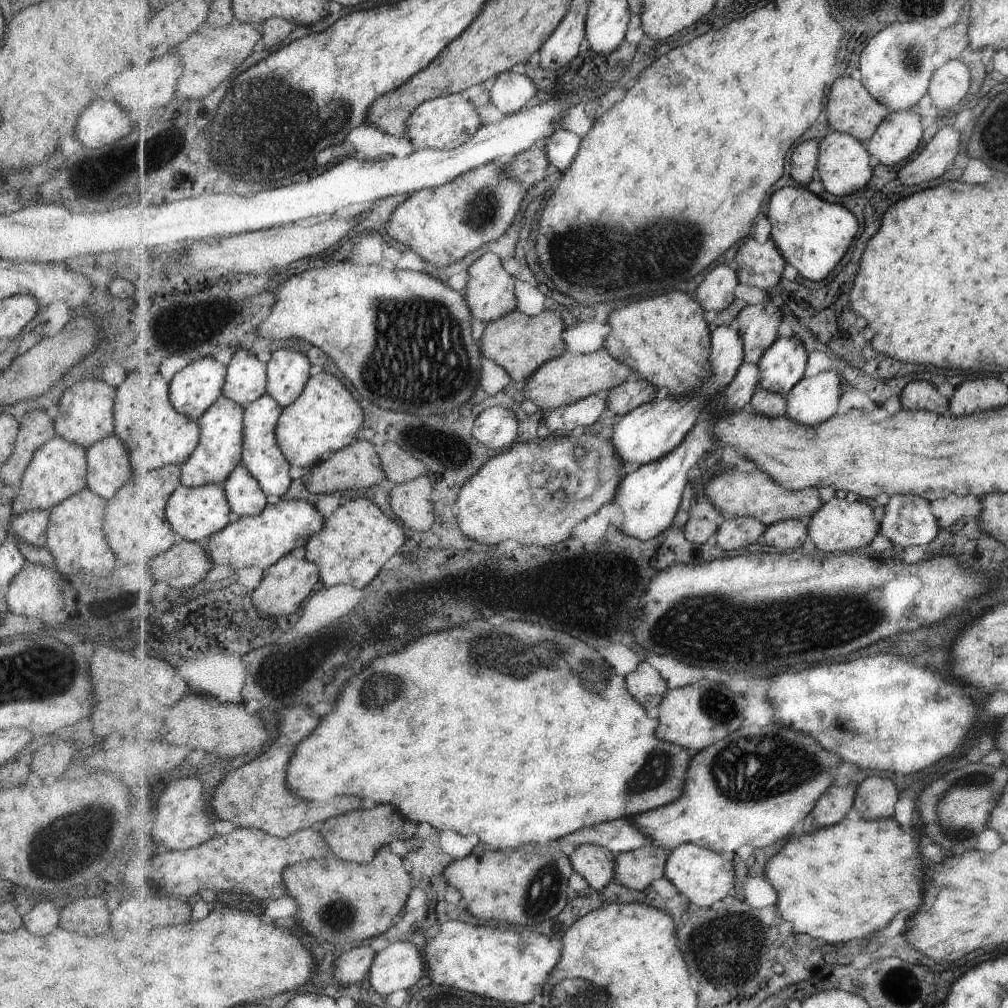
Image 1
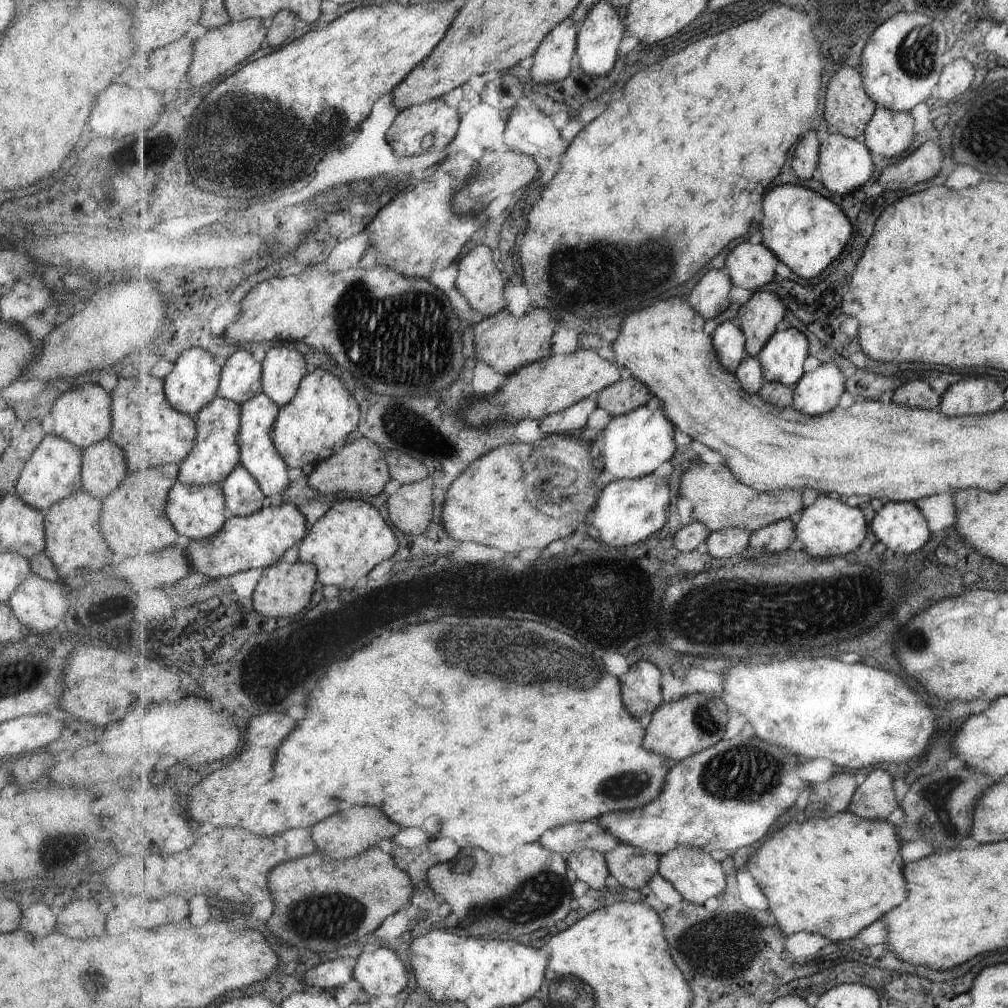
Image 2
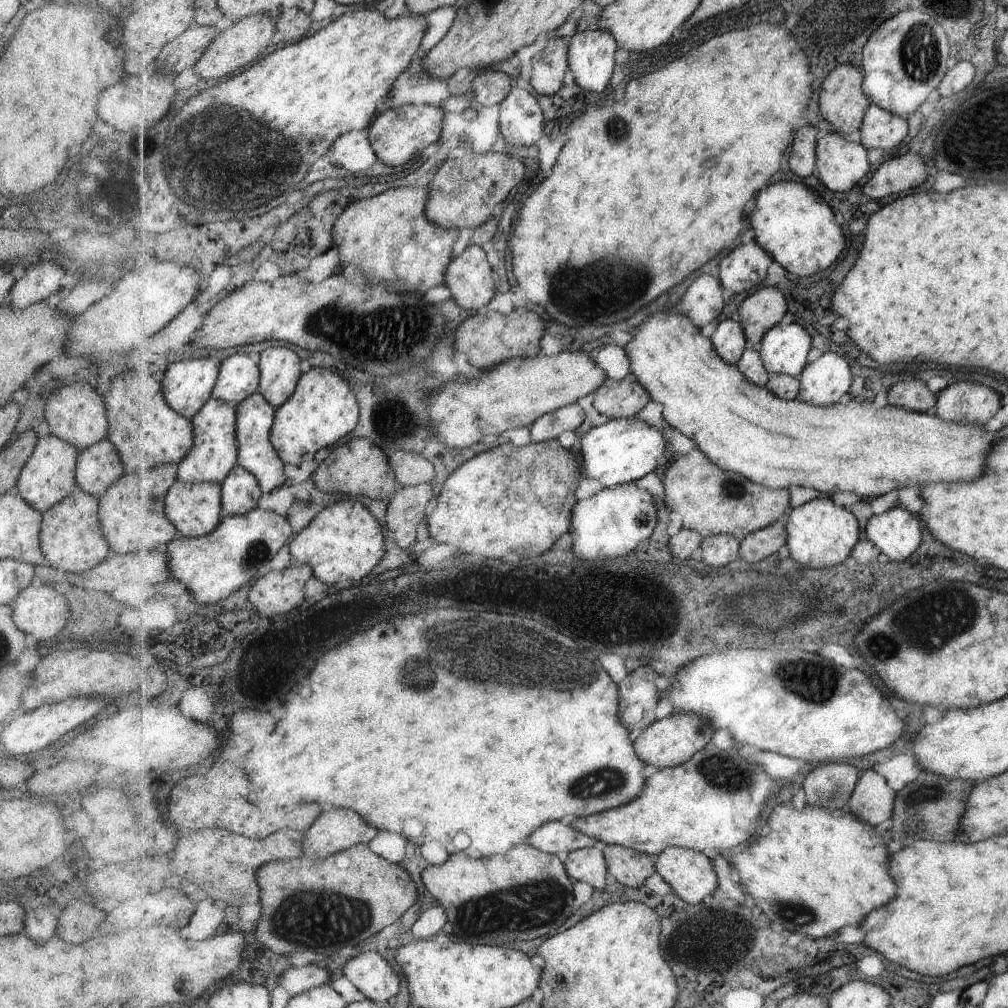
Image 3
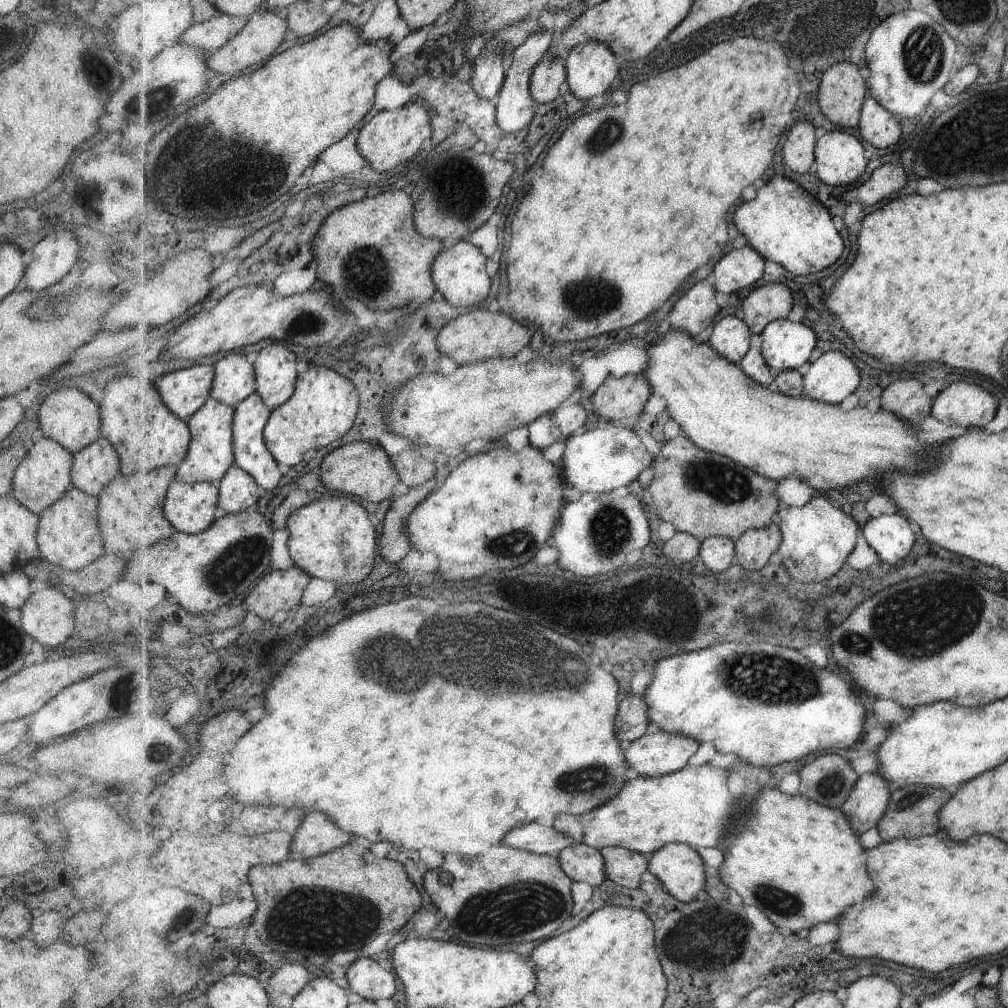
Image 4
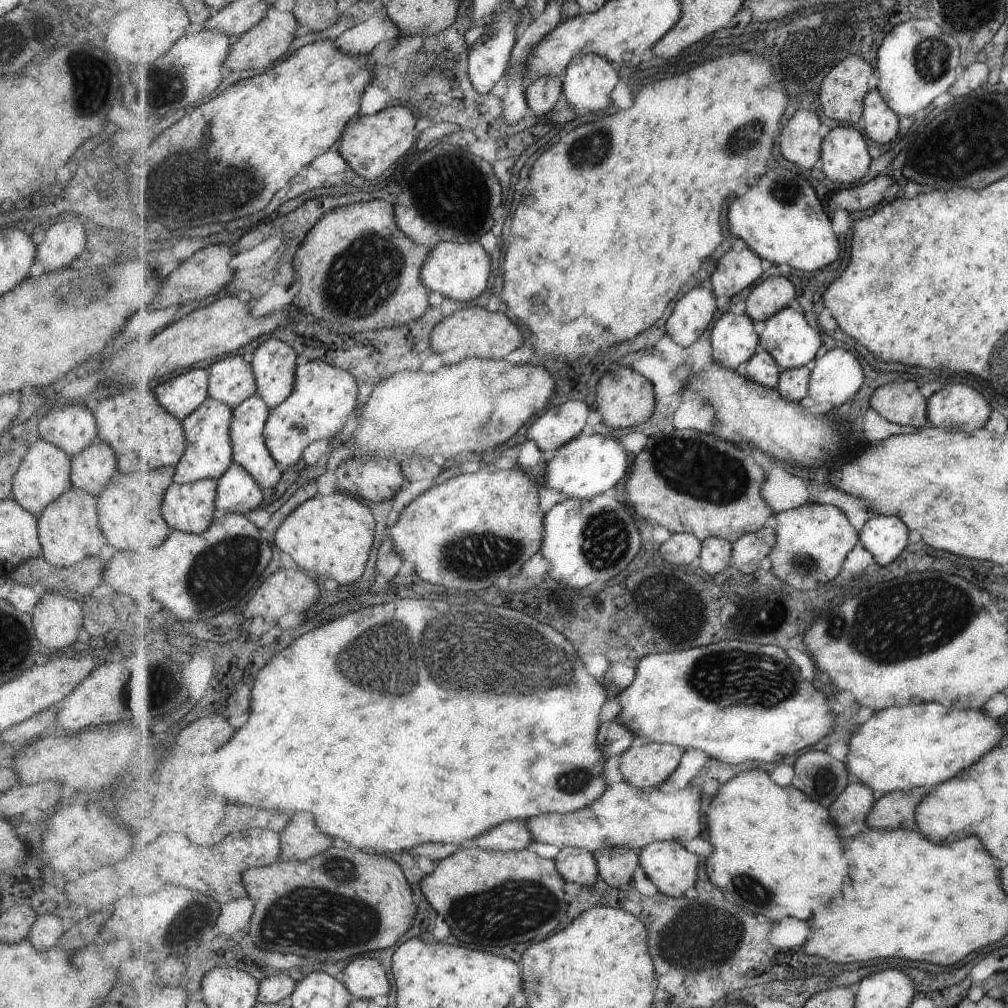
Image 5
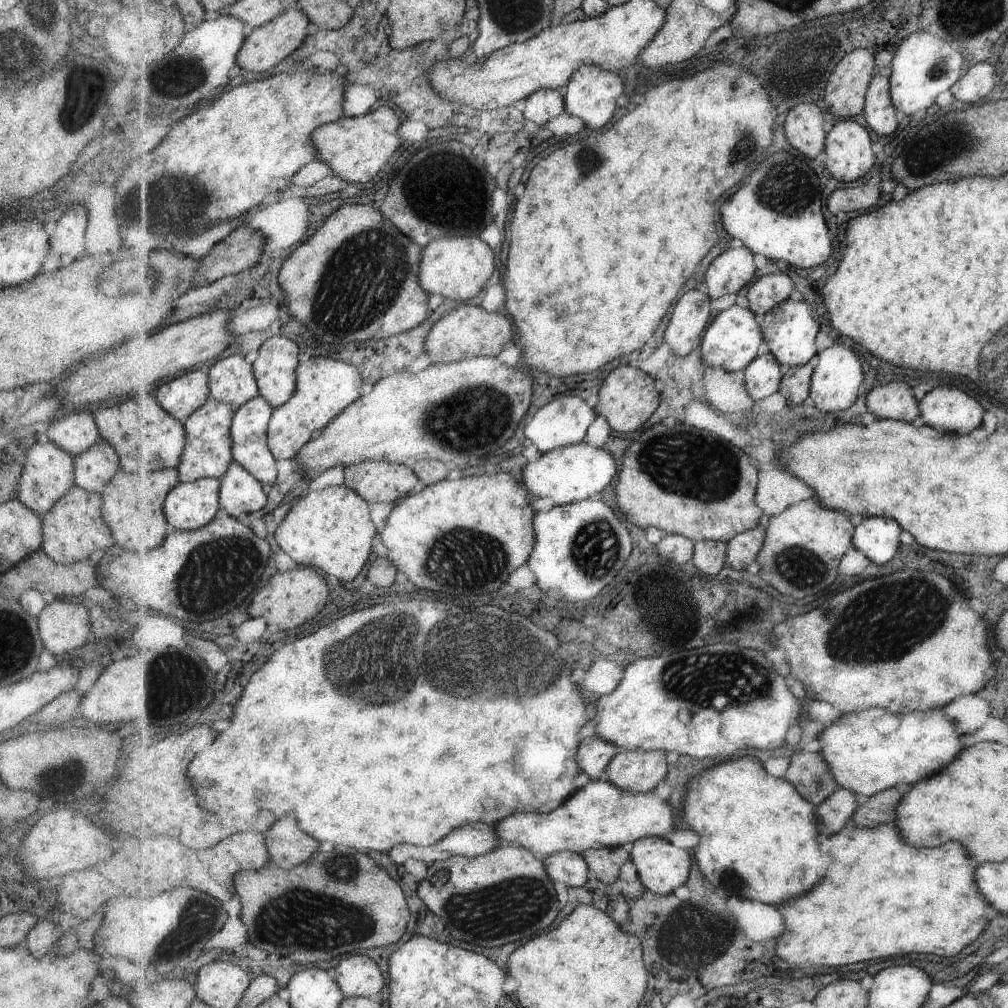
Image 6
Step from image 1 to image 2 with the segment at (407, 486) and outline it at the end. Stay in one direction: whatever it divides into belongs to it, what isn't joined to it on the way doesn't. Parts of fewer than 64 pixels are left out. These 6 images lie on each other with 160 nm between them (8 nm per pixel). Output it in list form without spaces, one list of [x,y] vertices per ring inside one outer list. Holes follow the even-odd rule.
[[[429,476],[400,486],[388,497],[388,516],[403,533],[422,535],[434,517],[434,480]]]

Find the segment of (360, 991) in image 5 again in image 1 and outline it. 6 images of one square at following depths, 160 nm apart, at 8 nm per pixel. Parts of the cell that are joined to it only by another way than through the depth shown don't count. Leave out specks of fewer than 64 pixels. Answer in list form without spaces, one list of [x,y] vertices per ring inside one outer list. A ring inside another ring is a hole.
[[[395,941],[375,955],[365,985],[370,985],[383,996],[391,994],[395,990],[401,990],[401,988],[405,990],[413,988],[421,980],[421,976],[425,974],[425,964],[426,960],[423,959],[419,948],[415,948],[413,943]]]

